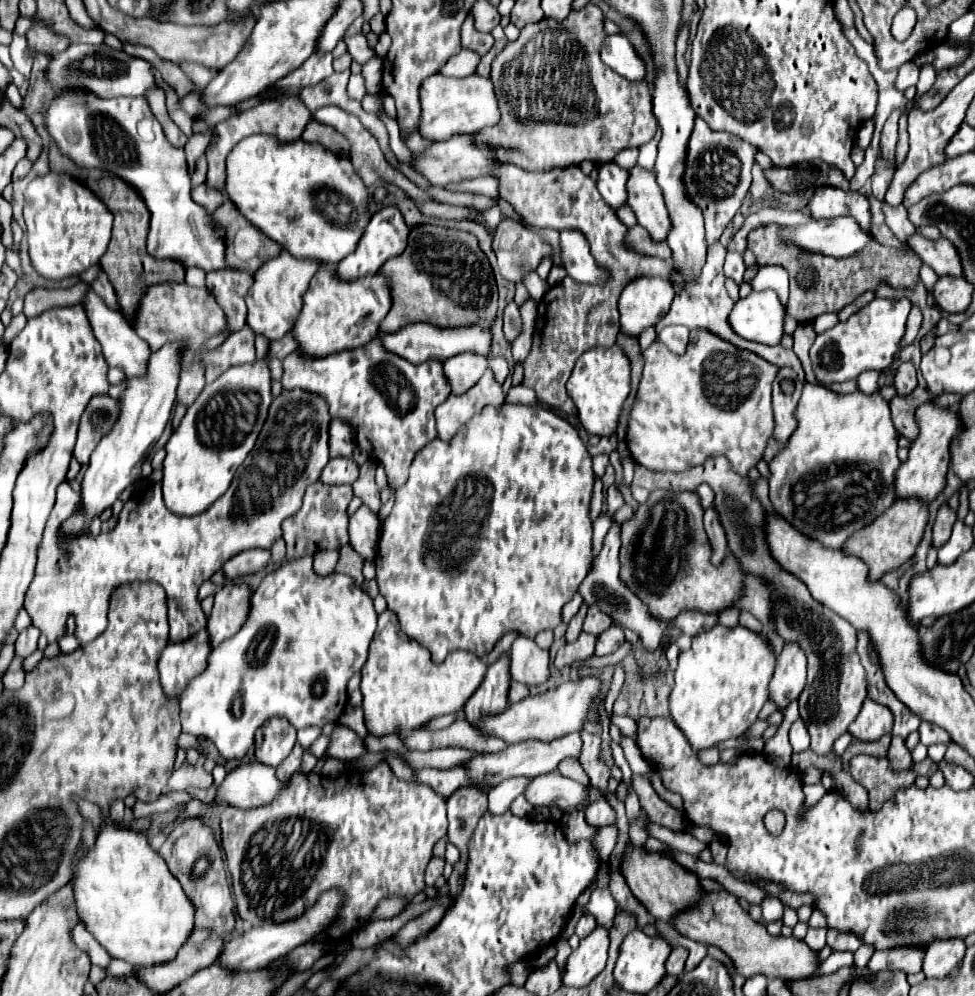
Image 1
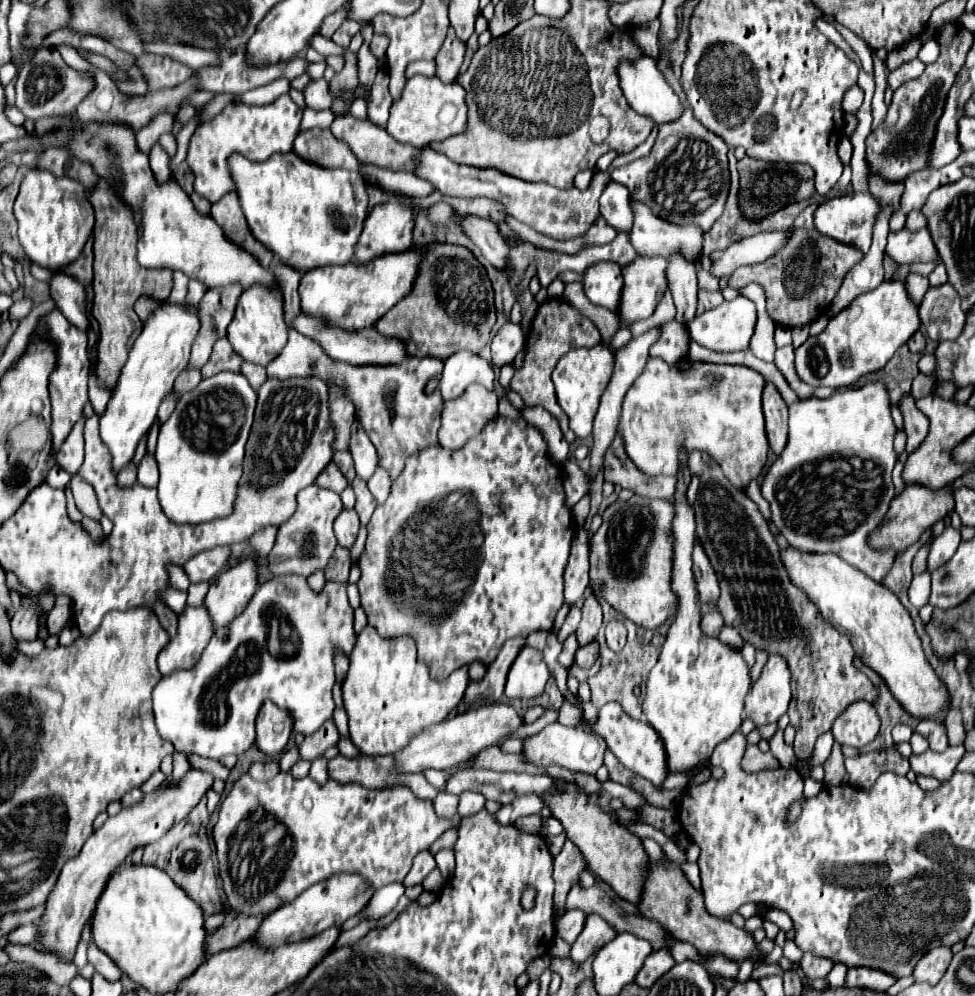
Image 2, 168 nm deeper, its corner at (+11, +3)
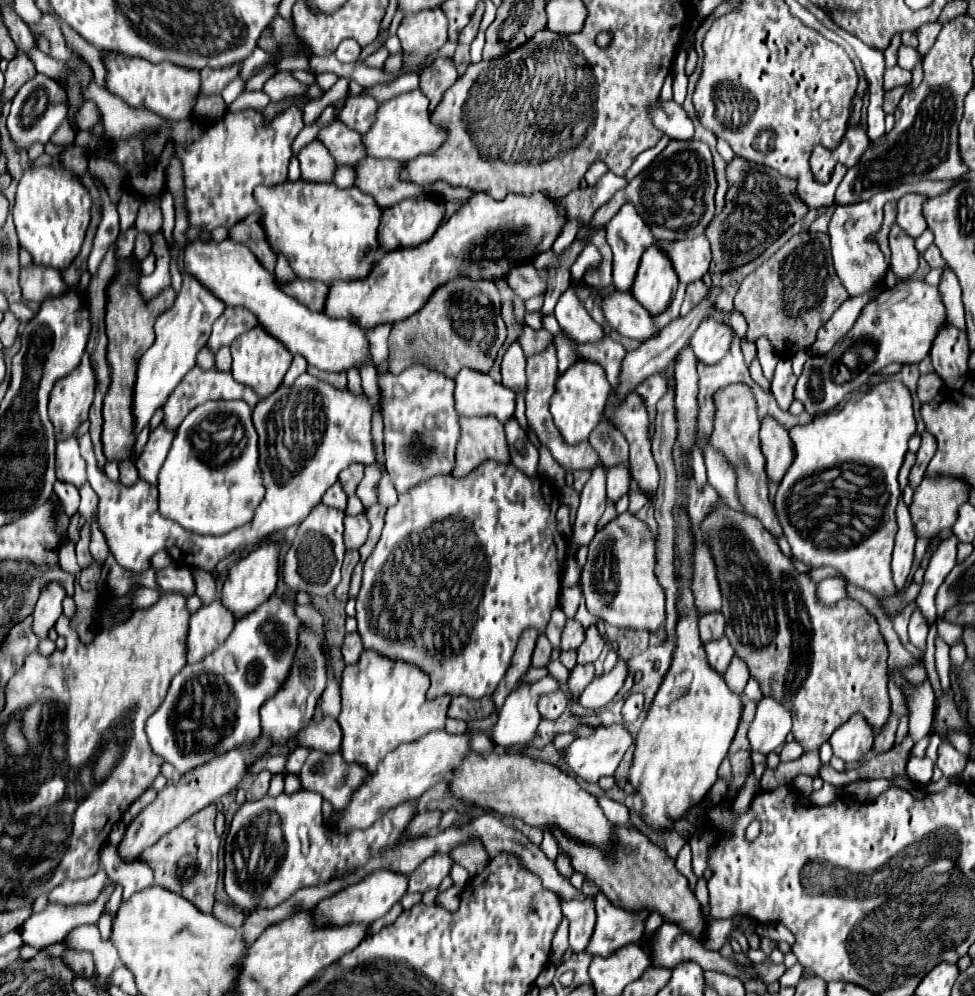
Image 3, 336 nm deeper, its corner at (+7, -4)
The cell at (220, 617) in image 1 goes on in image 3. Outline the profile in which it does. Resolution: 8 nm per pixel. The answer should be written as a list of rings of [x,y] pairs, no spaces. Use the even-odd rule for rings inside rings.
[[[280,543],[262,545],[262,547],[254,549],[250,555],[246,555],[244,559],[240,559],[230,569],[220,601],[222,601],[222,605],[226,605],[226,609],[230,609],[230,613],[234,615],[236,621],[242,619],[246,613],[254,611],[274,593],[276,581],[278,581],[278,549],[280,549]]]

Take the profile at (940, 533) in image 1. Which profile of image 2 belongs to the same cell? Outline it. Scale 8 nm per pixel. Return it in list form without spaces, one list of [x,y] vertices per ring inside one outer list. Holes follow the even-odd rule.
[[[926,542],[926,544],[918,550],[918,554],[914,556],[914,560],[912,560],[912,574],[922,574],[922,572],[926,570],[926,554],[928,554],[928,546],[930,546],[930,542]]]

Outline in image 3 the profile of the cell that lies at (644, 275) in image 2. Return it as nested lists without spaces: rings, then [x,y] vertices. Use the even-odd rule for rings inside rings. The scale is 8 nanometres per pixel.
[[[650,245],[642,255],[638,277],[634,277],[632,295],[650,309],[650,313],[660,315],[672,301],[672,293],[678,287],[678,277],[668,261],[668,257],[656,247]]]

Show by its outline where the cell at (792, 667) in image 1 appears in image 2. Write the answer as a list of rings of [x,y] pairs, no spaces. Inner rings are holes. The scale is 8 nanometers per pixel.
[[[770,656],[758,682],[746,696],[746,718],[758,726],[778,722],[792,698],[790,670],[778,656]]]

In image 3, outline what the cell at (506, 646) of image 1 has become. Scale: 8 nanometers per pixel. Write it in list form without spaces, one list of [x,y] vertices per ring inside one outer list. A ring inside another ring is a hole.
[[[458,695],[452,699],[448,717],[456,717],[456,719],[482,719],[488,717],[494,711],[494,703],[492,699],[486,695],[482,699],[470,699],[466,695]]]

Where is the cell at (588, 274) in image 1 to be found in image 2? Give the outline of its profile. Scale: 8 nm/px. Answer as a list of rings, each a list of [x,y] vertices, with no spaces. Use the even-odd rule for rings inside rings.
[[[600,262],[598,266],[590,266],[590,270],[586,270],[584,274],[584,292],[588,300],[596,306],[608,308],[614,314],[618,314],[620,310],[622,286],[622,268],[614,266],[612,262]]]

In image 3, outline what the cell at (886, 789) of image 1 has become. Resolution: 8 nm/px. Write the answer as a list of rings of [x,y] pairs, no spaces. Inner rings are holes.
[[[906,737],[902,743],[894,745],[890,751],[874,755],[874,759],[868,761],[866,777],[858,775],[858,779],[876,779],[876,777],[886,777],[886,779],[904,777],[906,779],[906,763],[908,763],[912,745],[914,741]]]

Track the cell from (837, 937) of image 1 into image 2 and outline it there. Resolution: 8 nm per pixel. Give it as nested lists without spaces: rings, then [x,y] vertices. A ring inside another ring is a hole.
[[[804,954],[800,960],[800,968],[806,974],[808,980],[814,978],[826,978],[826,974],[832,970],[832,962],[826,958],[814,958],[814,954]]]

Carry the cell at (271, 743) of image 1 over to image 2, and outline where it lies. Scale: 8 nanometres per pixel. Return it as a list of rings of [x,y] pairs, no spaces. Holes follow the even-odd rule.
[[[264,702],[258,718],[256,718],[256,746],[260,752],[268,756],[282,754],[290,734],[294,720],[290,712],[280,710],[274,702]]]

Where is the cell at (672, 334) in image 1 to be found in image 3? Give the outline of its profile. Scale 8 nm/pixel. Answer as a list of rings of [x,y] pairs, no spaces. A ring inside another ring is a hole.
[[[654,373],[650,375],[644,383],[640,383],[636,387],[636,393],[640,393],[644,397],[644,403],[650,411],[650,417],[652,417],[652,425],[650,425],[650,433],[654,433],[654,415],[656,415],[656,401],[666,395],[668,391],[668,379],[664,377],[664,373]]]

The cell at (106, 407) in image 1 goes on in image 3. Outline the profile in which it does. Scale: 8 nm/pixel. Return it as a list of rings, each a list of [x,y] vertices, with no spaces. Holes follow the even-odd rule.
[[[68,437],[56,447],[56,475],[64,483],[82,487],[86,483],[86,461],[82,461],[78,439]]]

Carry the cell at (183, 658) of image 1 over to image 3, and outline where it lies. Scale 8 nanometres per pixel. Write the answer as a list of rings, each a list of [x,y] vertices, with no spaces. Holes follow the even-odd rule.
[[[220,601],[200,607],[190,617],[188,637],[186,637],[186,663],[198,663],[216,647],[220,647],[230,631],[234,629],[234,617],[230,611],[224,611]]]

